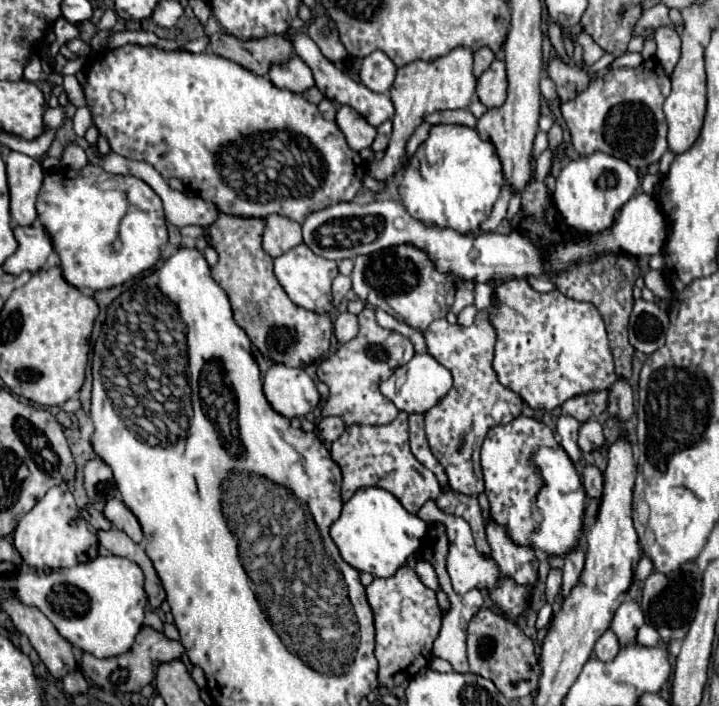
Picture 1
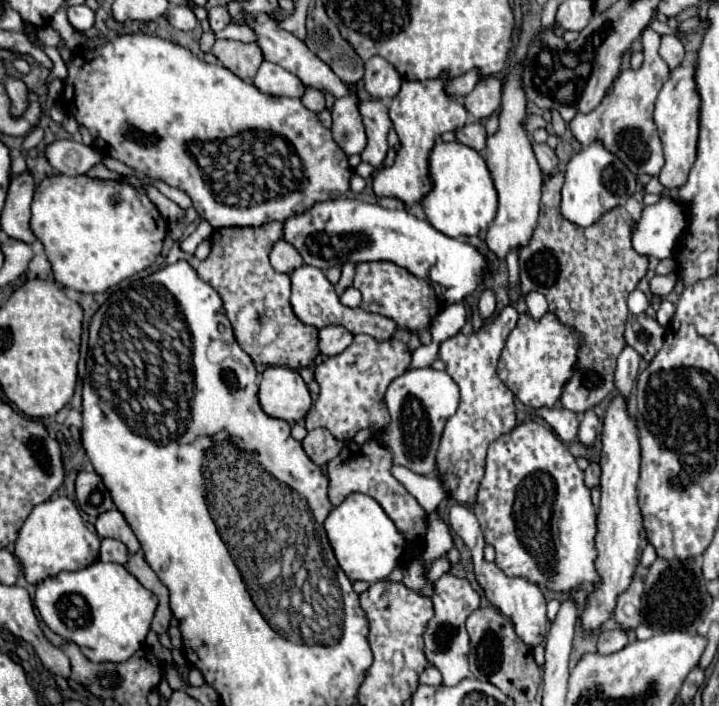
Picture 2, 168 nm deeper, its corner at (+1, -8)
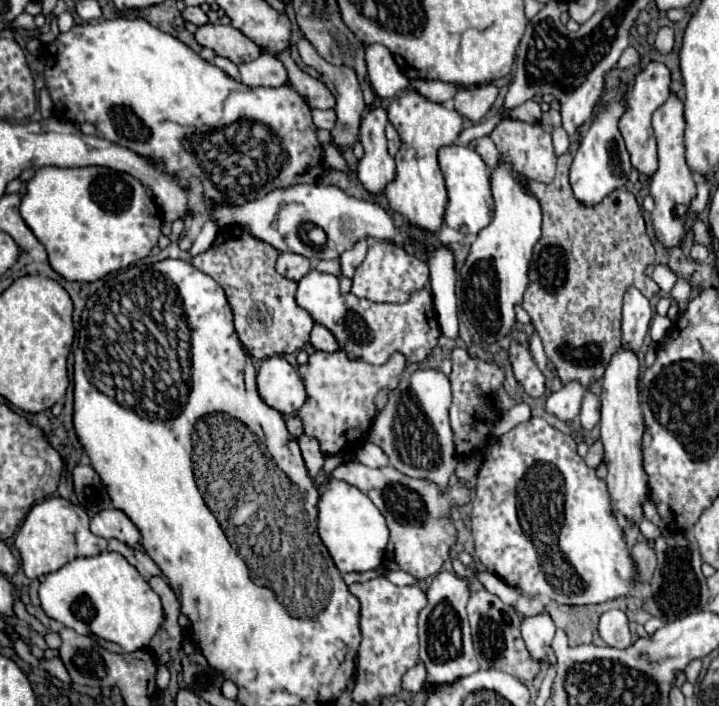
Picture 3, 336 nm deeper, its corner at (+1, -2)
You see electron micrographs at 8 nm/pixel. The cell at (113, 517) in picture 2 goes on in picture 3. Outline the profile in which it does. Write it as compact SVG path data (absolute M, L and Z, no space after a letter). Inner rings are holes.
M116 508L102 510L90 520L90 530L100 538L116 538L128 546L136 546L140 542L140 530L132 524L132 520Z

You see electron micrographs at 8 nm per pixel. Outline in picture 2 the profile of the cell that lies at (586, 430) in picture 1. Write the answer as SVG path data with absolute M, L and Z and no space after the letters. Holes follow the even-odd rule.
M590 410L590 412L584 412L582 416L582 422L580 422L580 430L578 430L578 440L584 444L584 446L592 446L596 436L598 436L598 430L600 430L600 420L598 416Z

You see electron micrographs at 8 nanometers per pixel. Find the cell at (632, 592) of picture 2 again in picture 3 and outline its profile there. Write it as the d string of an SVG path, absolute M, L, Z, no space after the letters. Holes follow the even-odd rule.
M638 540L632 546L632 558L638 566L640 582L648 582L656 570L656 552L648 540Z

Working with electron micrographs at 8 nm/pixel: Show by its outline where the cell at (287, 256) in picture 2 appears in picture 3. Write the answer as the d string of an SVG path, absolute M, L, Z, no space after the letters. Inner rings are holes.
M282 252L278 262L276 262L276 270L286 276L288 280L302 280L308 272L310 272L310 260L300 256L300 254L288 254L288 252Z

